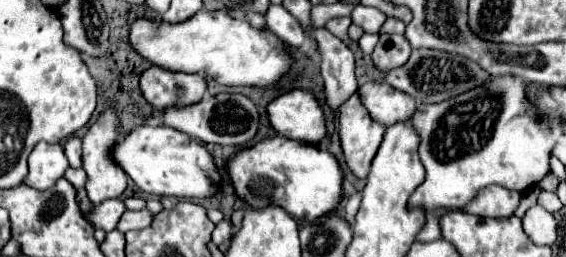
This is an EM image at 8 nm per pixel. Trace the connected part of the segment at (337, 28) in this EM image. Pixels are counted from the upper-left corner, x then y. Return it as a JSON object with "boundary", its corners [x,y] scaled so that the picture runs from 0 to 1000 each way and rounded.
{"boundary":[[[588,70],[588,78],[581,78],[581,86],[574,93],[574,109],[578,109],[585,132],[592,132],[599,156],[606,156],[613,179],[620,179],[624,156],[613,140],[617,93],[620,93],[620,70]]]}

